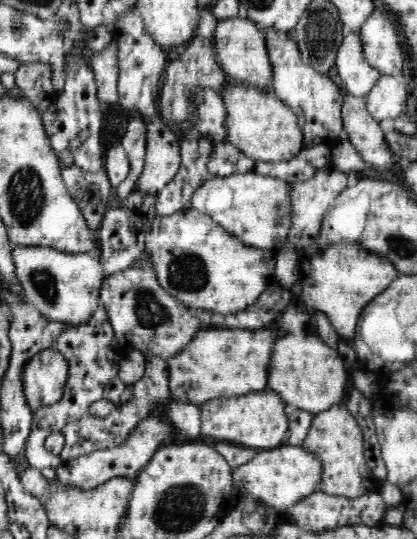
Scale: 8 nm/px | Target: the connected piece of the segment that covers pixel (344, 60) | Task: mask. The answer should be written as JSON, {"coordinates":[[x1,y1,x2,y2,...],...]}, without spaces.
{"coordinates":[[346,33,338,48,335,65,346,94,365,98,380,76,365,58,362,45,358,45,356,33]]}

